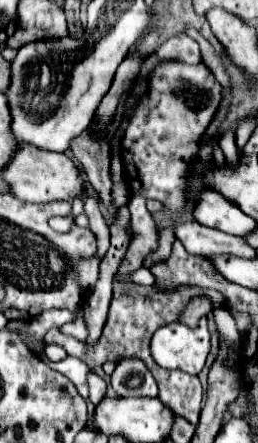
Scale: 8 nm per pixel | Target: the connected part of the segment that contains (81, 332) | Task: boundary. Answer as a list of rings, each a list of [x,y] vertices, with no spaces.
[[[76,319],[76,321],[72,321],[72,323],[66,323],[60,331],[62,331],[64,335],[72,335],[72,337],[76,337],[76,339],[80,339],[80,341],[84,341],[84,339],[88,337],[88,329],[86,329],[86,325],[84,325],[84,319]]]

